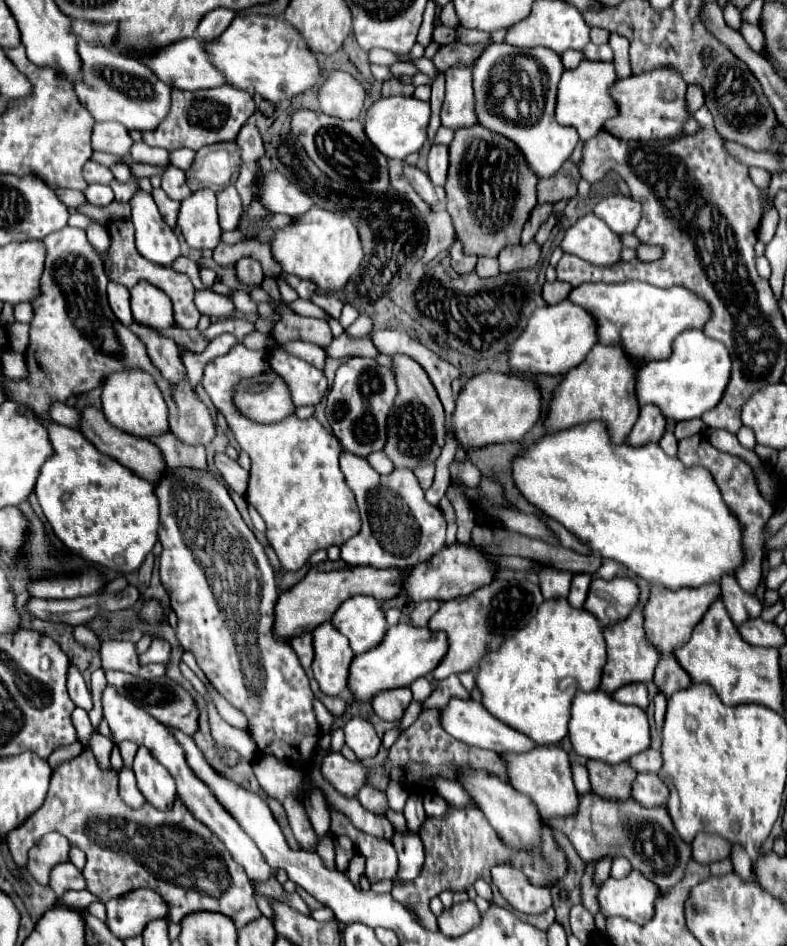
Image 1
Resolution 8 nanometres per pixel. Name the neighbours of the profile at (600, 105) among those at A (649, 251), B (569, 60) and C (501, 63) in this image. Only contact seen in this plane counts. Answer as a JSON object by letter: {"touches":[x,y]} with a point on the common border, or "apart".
{"A":"apart","B":{"touches":[575,66]},"C":{"touches":[555,109]}}

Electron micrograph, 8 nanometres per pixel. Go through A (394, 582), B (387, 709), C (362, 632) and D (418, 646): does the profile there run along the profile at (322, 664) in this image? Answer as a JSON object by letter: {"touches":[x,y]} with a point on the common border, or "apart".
{"A":{"touches":[319,624]},"B":"apart","C":{"touches":[344,636]},"D":{"touches":[348,672]}}

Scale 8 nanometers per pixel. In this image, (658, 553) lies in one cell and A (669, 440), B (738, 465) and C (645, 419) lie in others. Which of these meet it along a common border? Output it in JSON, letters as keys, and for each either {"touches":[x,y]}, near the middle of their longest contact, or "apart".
{"A":{"touches":[666,453]},"B":{"touches":[724,502]},"C":{"touches":[640,446]}}

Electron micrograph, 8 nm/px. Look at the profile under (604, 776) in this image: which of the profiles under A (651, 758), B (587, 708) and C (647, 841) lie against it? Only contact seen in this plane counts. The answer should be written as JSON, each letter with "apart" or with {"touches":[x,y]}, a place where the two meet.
{"A":{"touches":[632,768]},"B":{"touches":[607,763]},"C":{"touches":[611,798]}}

